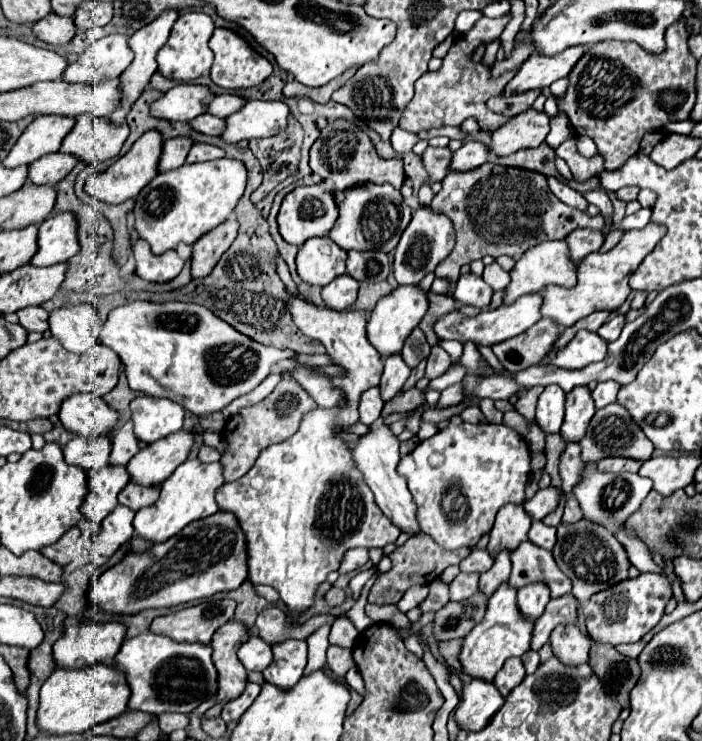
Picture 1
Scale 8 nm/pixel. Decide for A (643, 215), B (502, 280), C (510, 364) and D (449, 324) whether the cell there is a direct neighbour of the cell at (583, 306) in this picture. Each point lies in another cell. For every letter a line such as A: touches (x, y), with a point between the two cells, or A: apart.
A: touches (638, 229)
B: apart
C: touches (554, 320)
D: touches (541, 304)

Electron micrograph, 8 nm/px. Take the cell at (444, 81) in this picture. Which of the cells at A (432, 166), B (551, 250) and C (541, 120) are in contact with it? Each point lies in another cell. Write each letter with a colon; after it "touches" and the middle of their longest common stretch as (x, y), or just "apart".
A: apart
B: apart
C: touches (501, 126)

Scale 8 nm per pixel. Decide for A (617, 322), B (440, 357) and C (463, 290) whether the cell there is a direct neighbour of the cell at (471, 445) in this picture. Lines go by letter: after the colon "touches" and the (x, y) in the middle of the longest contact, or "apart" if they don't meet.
A: apart
B: apart
C: apart

